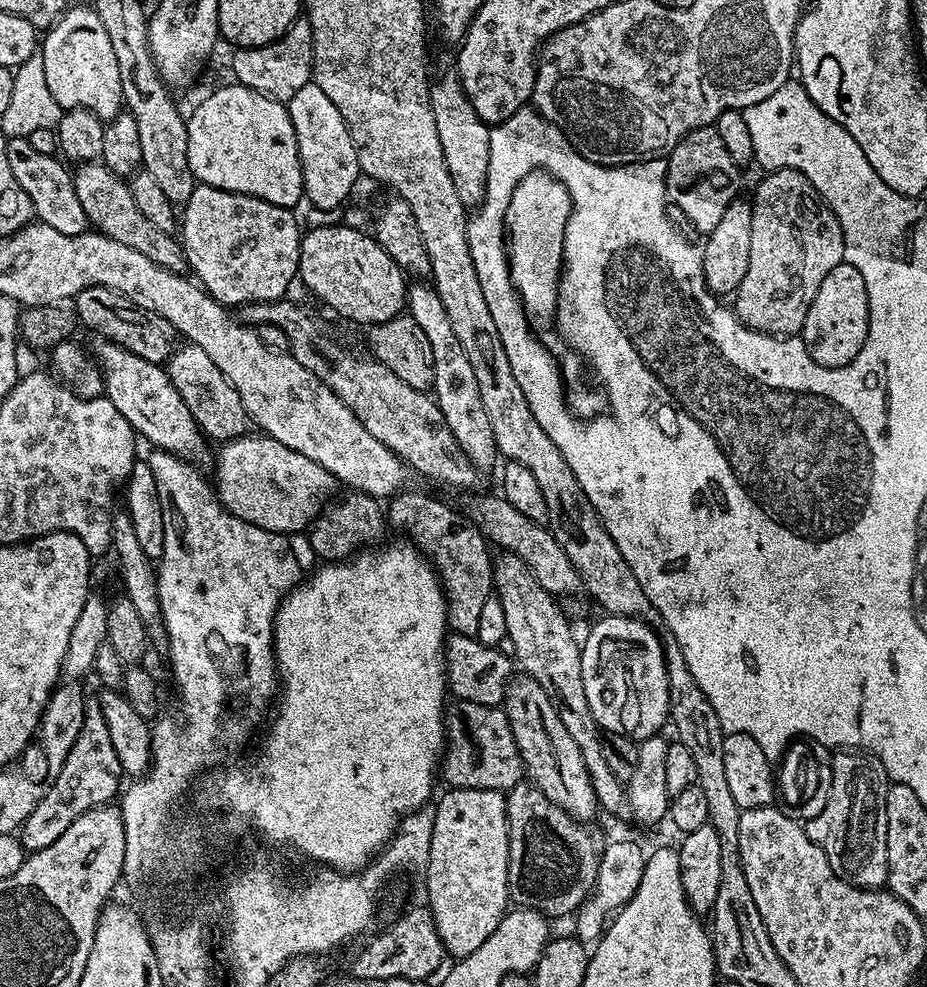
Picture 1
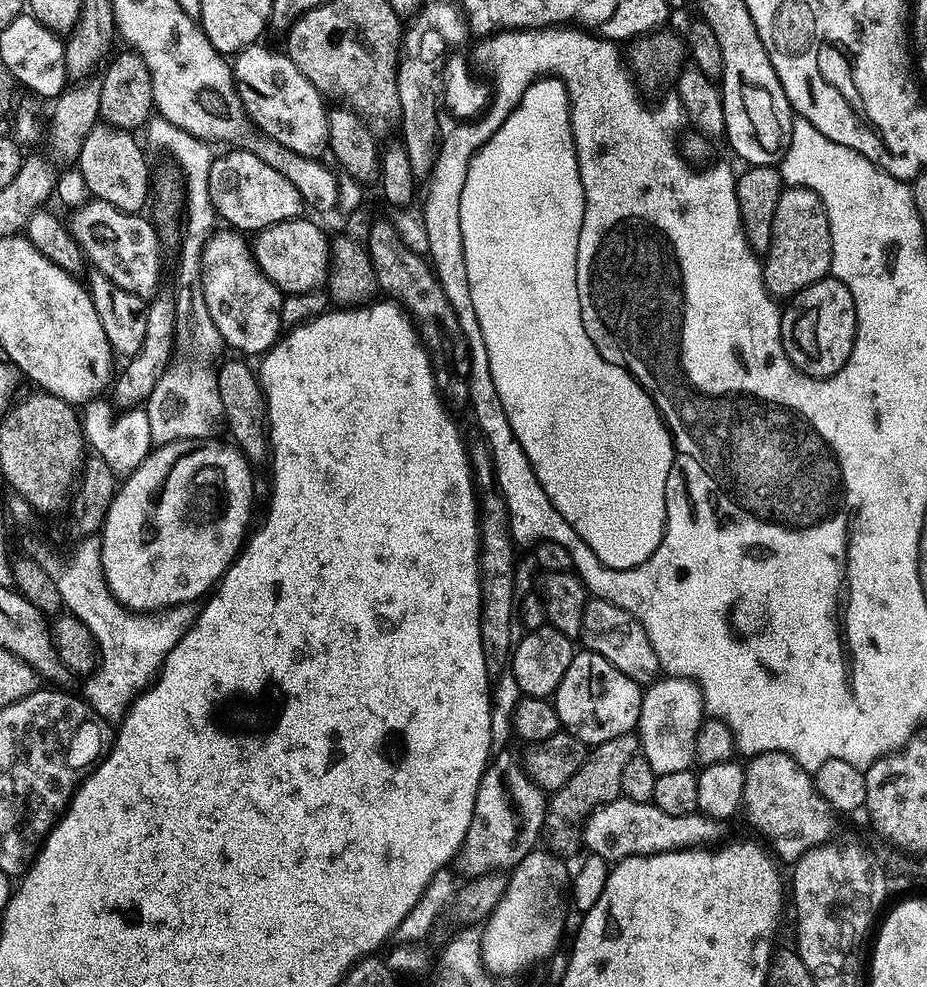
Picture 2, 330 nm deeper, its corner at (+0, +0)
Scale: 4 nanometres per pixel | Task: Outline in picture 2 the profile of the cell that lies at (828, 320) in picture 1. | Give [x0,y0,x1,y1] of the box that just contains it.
[791,279,858,378]

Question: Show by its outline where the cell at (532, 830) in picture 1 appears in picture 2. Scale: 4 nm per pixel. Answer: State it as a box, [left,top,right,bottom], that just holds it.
[542,734,638,858]

